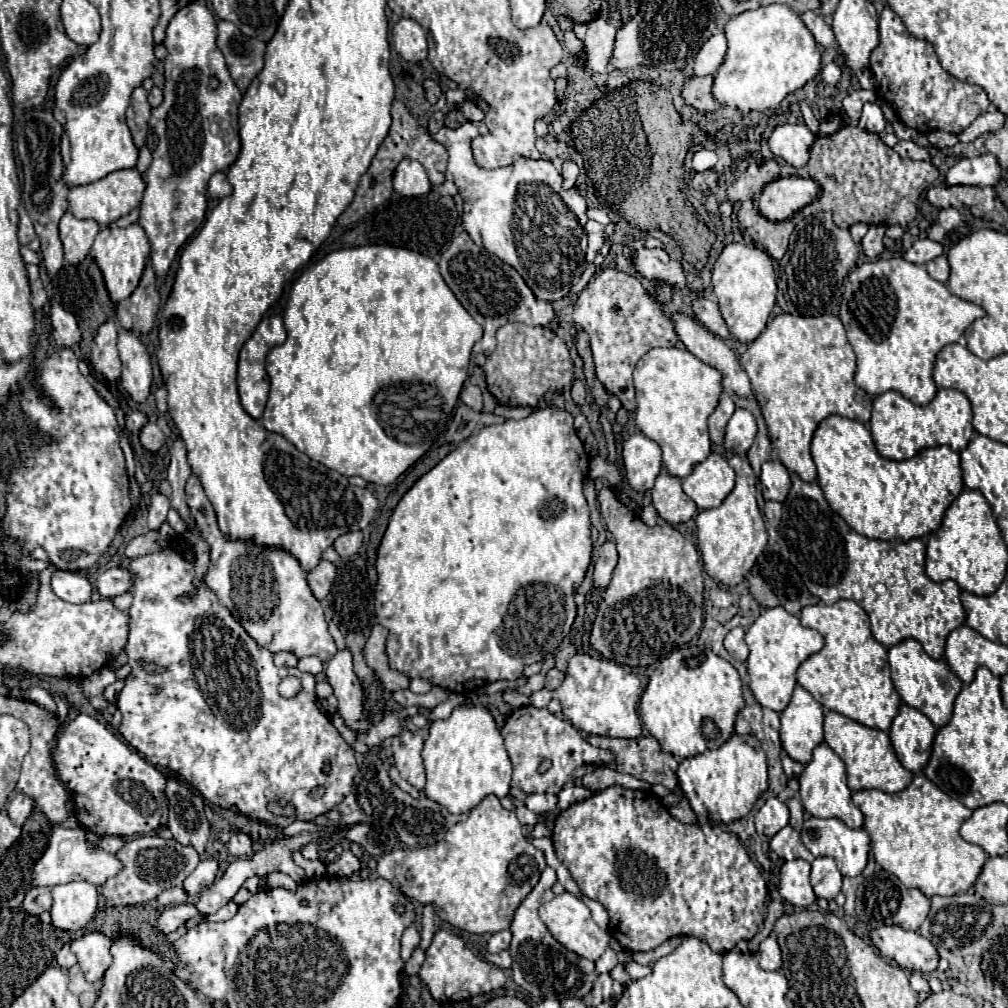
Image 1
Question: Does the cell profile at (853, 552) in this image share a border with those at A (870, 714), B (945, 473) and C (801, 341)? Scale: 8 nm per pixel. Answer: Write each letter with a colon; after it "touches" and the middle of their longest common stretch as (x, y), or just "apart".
A: touches (865, 613)
B: touches (855, 529)
C: touches (802, 479)

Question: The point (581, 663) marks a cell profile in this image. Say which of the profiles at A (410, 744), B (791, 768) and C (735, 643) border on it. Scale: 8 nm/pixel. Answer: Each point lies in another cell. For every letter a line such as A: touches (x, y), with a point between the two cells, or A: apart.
A: apart
B: apart
C: apart

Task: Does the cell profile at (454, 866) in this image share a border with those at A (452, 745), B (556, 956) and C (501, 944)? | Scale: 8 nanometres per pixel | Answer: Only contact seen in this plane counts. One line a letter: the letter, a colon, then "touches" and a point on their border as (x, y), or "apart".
A: touches (482, 799)
B: touches (526, 897)
C: touches (499, 931)

